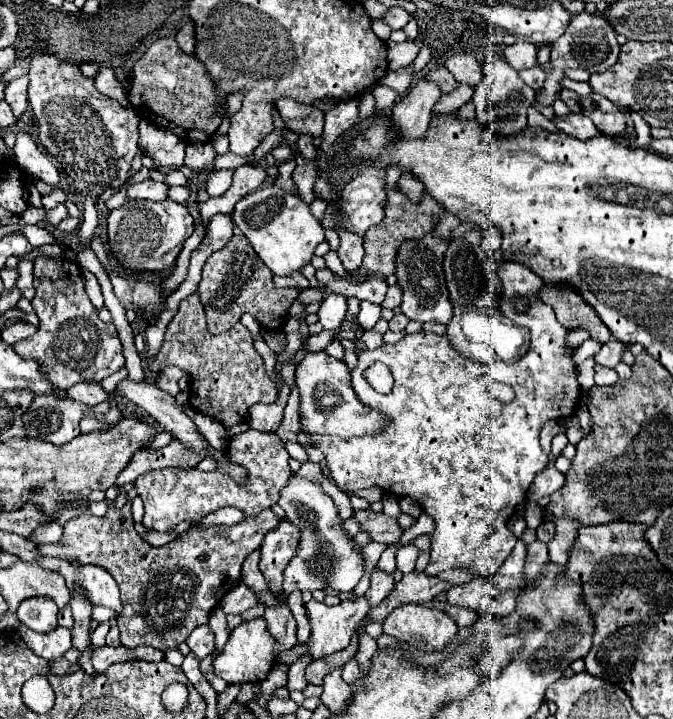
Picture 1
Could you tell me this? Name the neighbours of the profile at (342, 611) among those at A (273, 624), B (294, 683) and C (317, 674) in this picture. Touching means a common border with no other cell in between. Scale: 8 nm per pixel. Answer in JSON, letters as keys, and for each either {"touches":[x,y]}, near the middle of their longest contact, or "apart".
{"A":{"touches":[285,650]},"B":{"touches":[302,656]},"C":{"touches":[338,650]}}

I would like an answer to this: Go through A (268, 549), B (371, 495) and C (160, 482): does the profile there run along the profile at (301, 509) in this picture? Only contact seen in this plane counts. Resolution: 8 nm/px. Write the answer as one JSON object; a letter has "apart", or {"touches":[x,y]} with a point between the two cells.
{"A":{"touches":[295,551]},"B":"apart","C":{"touches":[282,490]}}

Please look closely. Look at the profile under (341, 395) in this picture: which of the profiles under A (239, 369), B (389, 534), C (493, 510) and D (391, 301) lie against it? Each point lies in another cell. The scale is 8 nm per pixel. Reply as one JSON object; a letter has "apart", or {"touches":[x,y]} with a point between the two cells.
{"A":"apart","B":"apart","C":{"touches":[365,406]},"D":"apart"}

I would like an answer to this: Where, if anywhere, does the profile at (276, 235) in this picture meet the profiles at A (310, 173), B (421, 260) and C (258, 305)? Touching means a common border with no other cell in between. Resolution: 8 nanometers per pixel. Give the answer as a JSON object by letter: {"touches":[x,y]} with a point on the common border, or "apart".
{"A":{"touches":[303,201]},"B":"apart","C":{"touches":[254,249]}}

